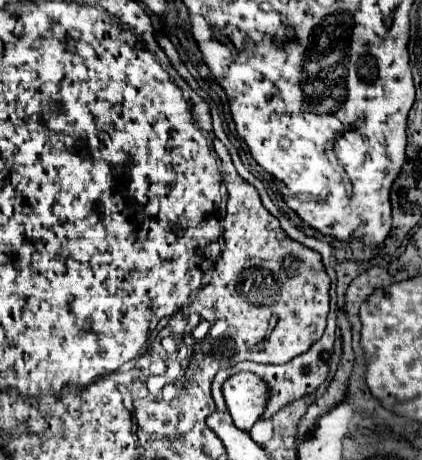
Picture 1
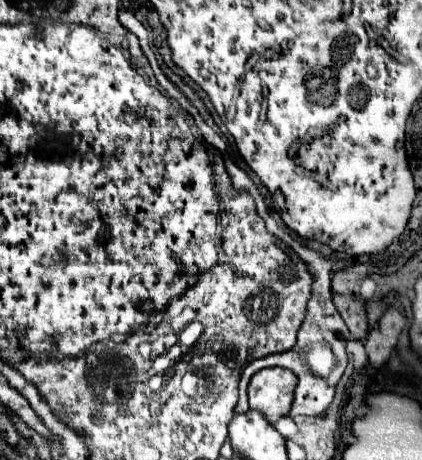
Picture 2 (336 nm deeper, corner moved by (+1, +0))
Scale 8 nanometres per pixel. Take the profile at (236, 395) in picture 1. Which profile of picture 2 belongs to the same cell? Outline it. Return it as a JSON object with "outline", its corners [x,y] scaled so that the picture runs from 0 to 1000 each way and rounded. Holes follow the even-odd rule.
{"outline":[[[656,796],[652,800],[623,800],[590,830],[590,883],[600,891],[614,891],[618,900],[628,900],[633,913],[642,913],[652,922],[666,904],[685,900],[690,878],[694,878],[699,839],[704,839],[704,817],[690,804],[656,800]]]}

